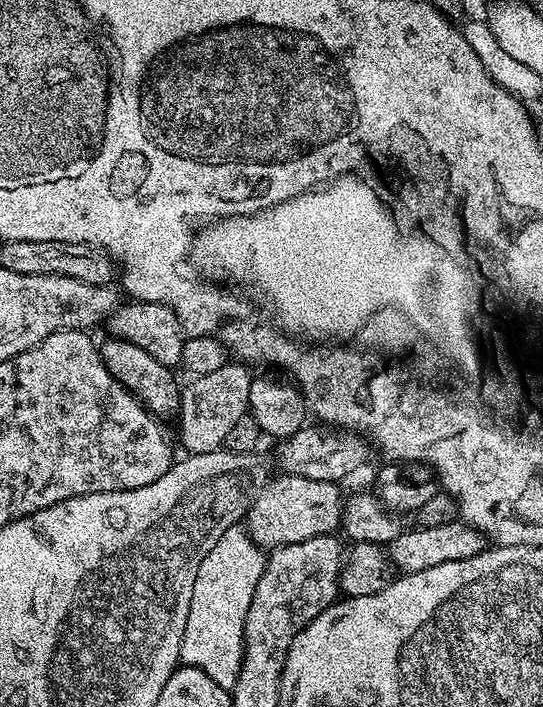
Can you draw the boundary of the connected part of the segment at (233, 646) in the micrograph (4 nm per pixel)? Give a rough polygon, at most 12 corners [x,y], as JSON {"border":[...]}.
{"border":[[247,527],[202,558],[180,664],[231,689],[265,553]]}

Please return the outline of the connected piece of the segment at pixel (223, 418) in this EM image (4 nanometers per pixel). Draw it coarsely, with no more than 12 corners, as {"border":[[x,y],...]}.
{"border":[[229,362],[180,394],[180,444],[224,448],[248,412],[253,373]]}

